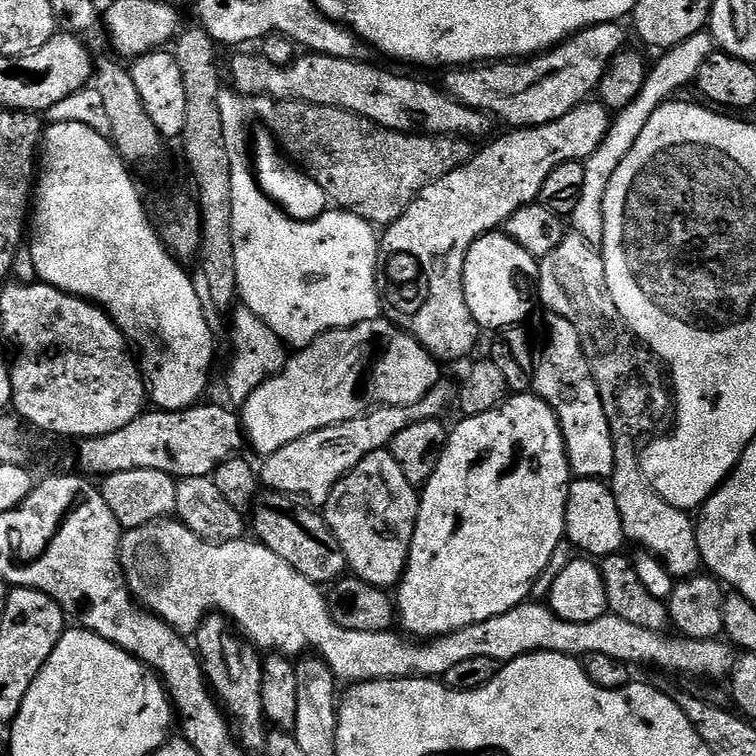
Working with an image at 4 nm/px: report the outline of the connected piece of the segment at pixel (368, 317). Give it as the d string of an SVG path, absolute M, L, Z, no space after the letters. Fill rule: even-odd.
M230 86L221 87L218 108L222 115L225 146L230 149L230 197L233 206L234 263L237 267L239 299L258 318L262 318L274 334L289 349L299 350L310 346L323 332L335 328L349 328L370 322L381 315L380 288L376 284L376 264L380 261L380 241L377 229L358 214L343 210L323 212L317 220L293 220L275 204L256 181L251 157L242 147L246 144L246 114L244 104L236 104L238 94Z

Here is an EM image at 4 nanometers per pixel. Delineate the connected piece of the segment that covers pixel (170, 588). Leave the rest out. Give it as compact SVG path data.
M165 518L155 524L145 524L143 528L127 529L120 538L120 565L124 567L128 589L137 601L155 616L166 621L176 632L195 633L205 616L209 614L226 616L251 643L256 645L257 649L287 658L300 658L313 652L327 662L337 681L348 680L347 682L352 684L363 684L366 680L442 678L446 670L470 658L494 658L507 662L517 660L518 657L531 652L557 652L577 658L590 654L607 654L609 658L618 658L629 666L653 664L654 667L662 668L666 672L678 672L681 677L703 678L708 682L723 681L731 673L734 661L733 649L719 639L690 640L676 634L668 636L669 634L664 632L634 626L634 622L626 622L626 618L618 618L611 614L594 618L594 622L566 622L558 618L558 614L554 614L544 602L525 602L514 610L506 610L506 614L486 618L486 622L478 622L474 626L454 630L445 636L434 636L423 642L396 630L387 632L346 630L332 621L321 585L302 578L302 574L298 574L298 570L294 570L290 562L282 562L282 558L278 558L274 550L252 538L212 543L203 540L198 534L192 533L186 525L172 518Z

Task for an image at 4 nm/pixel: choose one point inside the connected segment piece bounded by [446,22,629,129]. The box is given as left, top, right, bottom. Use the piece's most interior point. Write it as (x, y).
(528, 92)

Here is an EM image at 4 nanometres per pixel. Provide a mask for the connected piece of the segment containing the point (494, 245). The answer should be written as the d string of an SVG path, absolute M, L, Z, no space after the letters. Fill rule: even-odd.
M503 231L486 232L470 246L464 263L464 293L472 308L472 317L481 329L515 328L538 308L534 297L538 292L540 265L537 257L514 242Z

